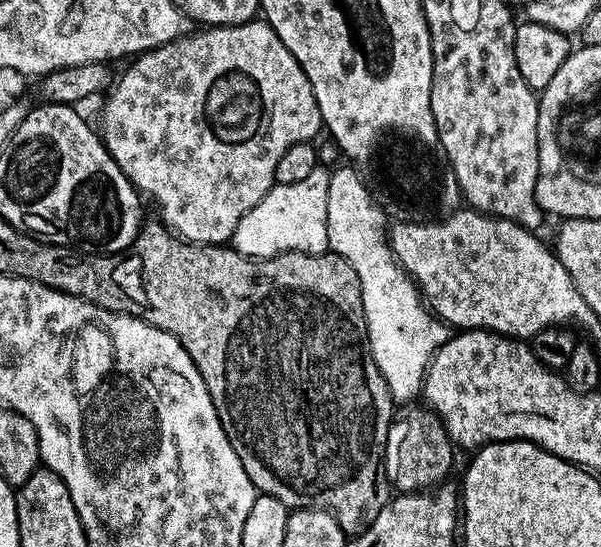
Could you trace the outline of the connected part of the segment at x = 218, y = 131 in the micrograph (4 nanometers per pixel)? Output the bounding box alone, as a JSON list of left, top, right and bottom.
[101,20,323,246]

